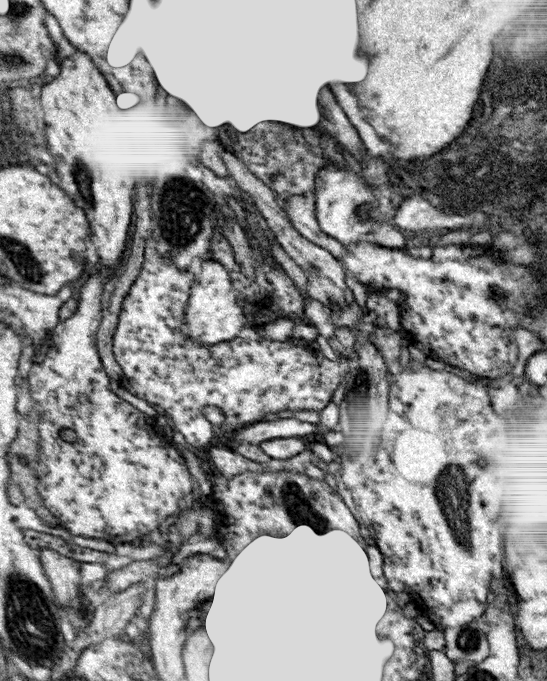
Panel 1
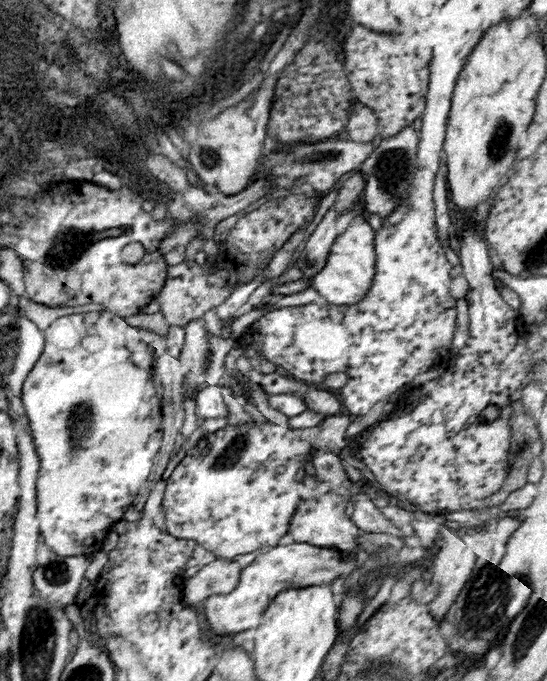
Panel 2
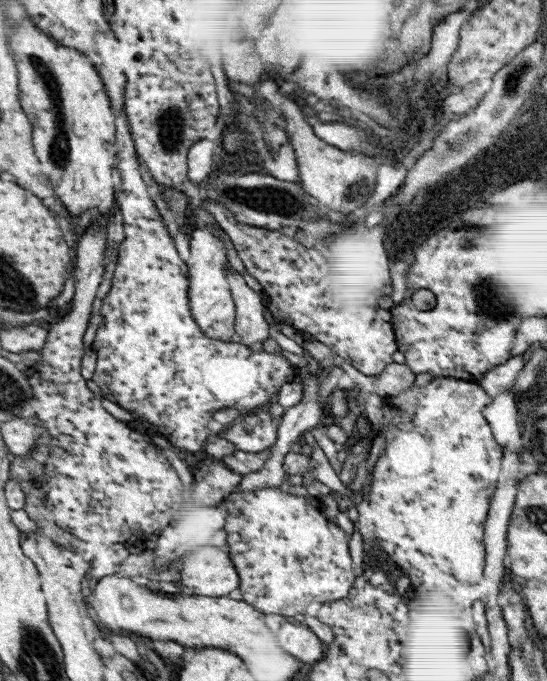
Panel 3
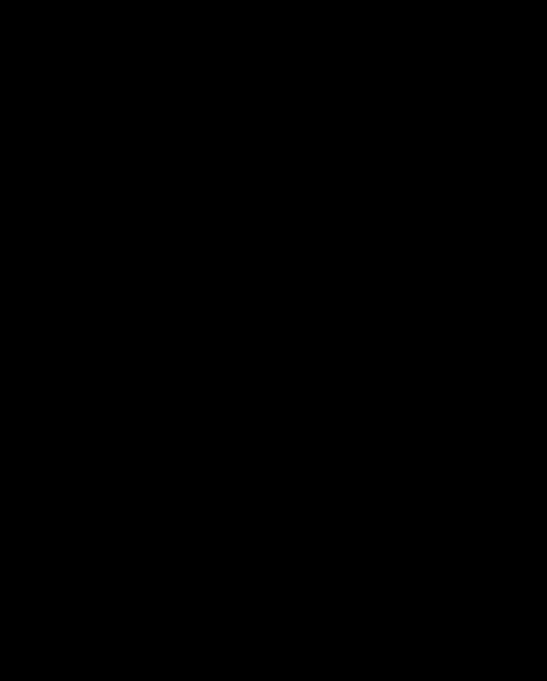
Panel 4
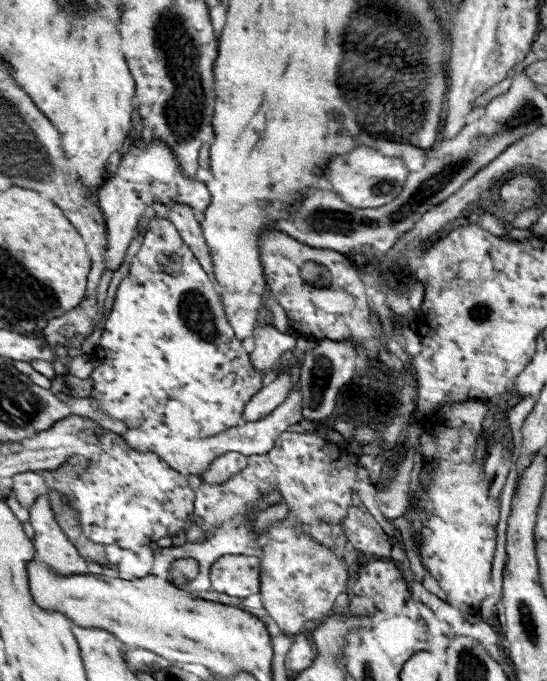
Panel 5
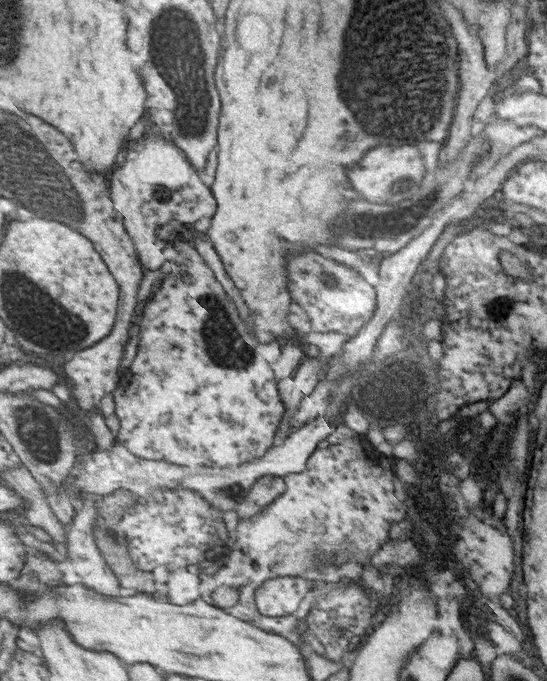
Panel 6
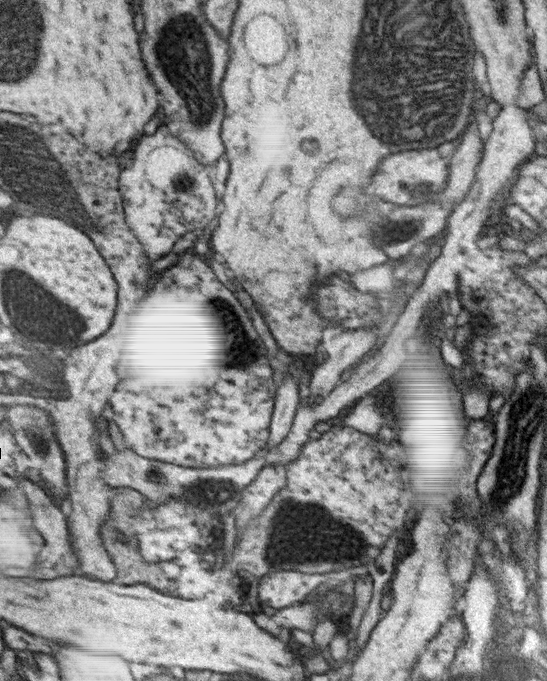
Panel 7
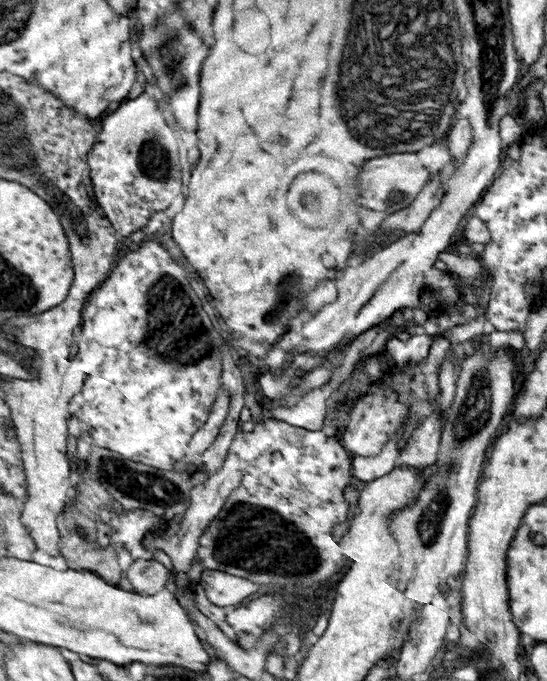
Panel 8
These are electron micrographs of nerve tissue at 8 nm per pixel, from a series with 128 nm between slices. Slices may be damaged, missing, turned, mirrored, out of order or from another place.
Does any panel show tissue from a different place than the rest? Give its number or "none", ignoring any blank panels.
none

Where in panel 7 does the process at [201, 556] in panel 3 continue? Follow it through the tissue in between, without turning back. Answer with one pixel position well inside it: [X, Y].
[280, 590]

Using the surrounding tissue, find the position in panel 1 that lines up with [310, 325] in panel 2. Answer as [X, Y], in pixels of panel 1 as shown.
[262, 365]

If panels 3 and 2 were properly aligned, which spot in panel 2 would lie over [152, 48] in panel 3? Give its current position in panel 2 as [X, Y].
[406, 16]

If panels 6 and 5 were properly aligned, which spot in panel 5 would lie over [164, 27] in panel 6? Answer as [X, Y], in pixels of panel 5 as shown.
[168, 18]

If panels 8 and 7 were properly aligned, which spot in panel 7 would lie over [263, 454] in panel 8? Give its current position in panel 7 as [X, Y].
[332, 460]

